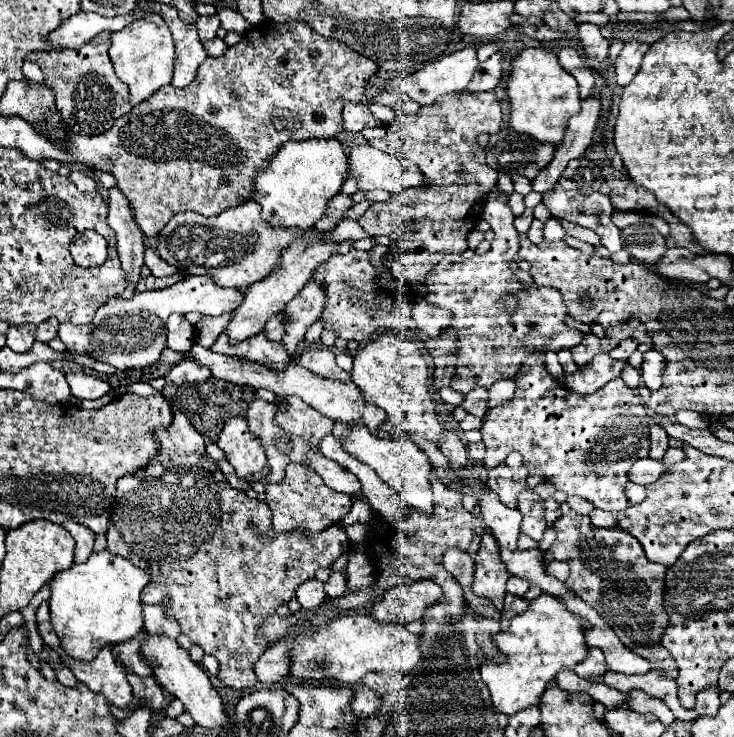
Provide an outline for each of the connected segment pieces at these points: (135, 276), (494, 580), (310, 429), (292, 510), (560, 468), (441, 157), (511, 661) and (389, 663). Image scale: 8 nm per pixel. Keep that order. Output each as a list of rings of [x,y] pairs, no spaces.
[[[118,186],[108,188],[108,206],[108,224],[116,232],[116,248],[128,280],[126,292],[120,298],[132,298],[134,286],[140,280],[140,266],[144,264],[144,234],[134,222],[130,202]]]
[[[486,532],[482,536],[482,544],[476,554],[476,570],[472,582],[474,594],[488,598],[500,610],[506,594],[508,576],[510,574],[500,558],[500,548],[496,544],[496,538],[492,538],[492,534]]]
[[[288,396],[280,402],[274,424],[280,426],[284,432],[306,440],[308,446],[316,452],[320,450],[318,444],[322,442],[322,438],[328,436],[334,428],[334,420],[326,418],[296,396]]]
[[[288,464],[284,482],[266,484],[266,504],[272,510],[272,526],[276,532],[304,530],[304,534],[312,536],[338,524],[350,512],[352,498],[330,490],[312,468],[308,470],[306,464]]]
[[[532,354],[516,374],[516,392],[502,406],[490,408],[484,416],[482,442],[486,446],[484,464],[488,468],[498,466],[510,452],[520,452],[524,456],[524,466],[530,472],[542,472],[544,482],[556,486],[556,490],[566,492],[568,496],[580,496],[592,502],[600,510],[624,510],[630,506],[624,490],[628,480],[628,470],[634,460],[648,456],[650,436],[648,424],[650,416],[640,404],[636,390],[628,388],[622,378],[610,380],[594,394],[576,394],[564,384],[556,382],[544,368],[544,354]]]
[[[474,92],[474,94],[460,94],[460,98],[442,98],[440,102],[434,102],[432,106],[422,106],[422,108],[420,108],[418,112],[414,112],[414,114],[396,116],[396,120],[386,126],[386,136],[384,136],[382,140],[376,140],[376,142],[378,142],[376,148],[380,148],[380,150],[384,150],[384,152],[390,152],[390,154],[396,154],[396,156],[400,156],[400,158],[410,158],[410,160],[420,168],[420,172],[428,178],[428,190],[402,190],[402,192],[390,194],[390,192],[386,192],[386,190],[376,188],[378,192],[384,192],[384,201],[374,202],[374,204],[366,210],[366,214],[358,220],[358,224],[360,224],[372,238],[384,234],[384,236],[390,236],[394,241],[394,244],[389,247],[392,256],[386,258],[386,268],[392,270],[396,278],[406,280],[406,282],[424,282],[424,276],[432,270],[432,266],[434,266],[436,262],[442,260],[444,255],[459,254],[462,250],[468,249],[468,233],[475,227],[476,220],[480,218],[480,210],[482,210],[480,206],[482,206],[482,202],[484,202],[484,198],[486,198],[486,192],[496,186],[496,178],[498,178],[498,172],[492,170],[492,168],[486,164],[484,150],[478,148],[476,136],[478,136],[478,134],[484,134],[484,132],[492,134],[492,132],[500,132],[500,130],[502,130],[502,108],[500,108],[500,102],[498,102],[496,94],[494,94],[494,92]]]
[[[540,594],[538,598],[530,600],[528,610],[512,618],[506,632],[494,634],[494,642],[498,650],[508,656],[508,664],[480,664],[482,680],[490,690],[494,710],[510,716],[528,706],[538,706],[540,696],[544,694],[544,686],[552,682],[560,670],[574,670],[574,666],[588,656],[584,636],[584,618],[572,614],[562,598]]]
[[[342,614],[314,634],[298,638],[298,646],[292,650],[290,674],[302,680],[340,680],[348,686],[360,682],[368,672],[406,674],[422,660],[420,642],[422,636],[408,632],[400,622],[378,622],[366,614]]]

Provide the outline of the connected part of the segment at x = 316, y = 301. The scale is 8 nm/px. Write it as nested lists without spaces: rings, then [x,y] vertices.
[[[310,280],[302,292],[290,300],[284,308],[284,314],[288,316],[288,330],[281,341],[286,346],[288,355],[294,359],[297,354],[298,342],[304,338],[306,328],[316,322],[324,310],[326,302],[326,292],[324,286],[318,284],[316,280]]]

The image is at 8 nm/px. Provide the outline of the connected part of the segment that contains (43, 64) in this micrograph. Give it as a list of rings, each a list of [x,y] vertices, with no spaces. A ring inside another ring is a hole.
[[[110,32],[98,34],[88,46],[82,46],[80,50],[50,50],[50,52],[32,52],[26,56],[26,60],[36,62],[40,70],[44,72],[46,86],[54,92],[56,110],[62,116],[62,122],[74,132],[74,134],[104,134],[112,128],[112,124],[130,112],[128,106],[128,86],[120,82],[120,78],[114,74],[112,62],[108,58],[110,48]]]

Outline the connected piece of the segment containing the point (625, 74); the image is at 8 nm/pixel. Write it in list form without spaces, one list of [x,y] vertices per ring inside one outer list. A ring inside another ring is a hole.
[[[630,40],[628,44],[624,44],[620,56],[616,58],[616,80],[620,86],[626,86],[626,82],[630,82],[634,78],[646,50],[648,50],[648,44],[644,44],[644,42]]]

